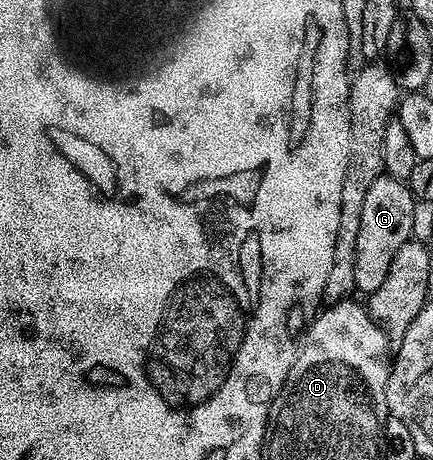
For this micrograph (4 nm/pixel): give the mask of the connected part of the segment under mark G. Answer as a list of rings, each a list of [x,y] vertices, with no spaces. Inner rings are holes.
[[[381,177],[373,180],[369,192],[365,192],[365,205],[361,207],[361,228],[357,232],[357,248],[353,260],[355,289],[363,296],[370,296],[385,284],[385,275],[393,256],[397,256],[401,244],[412,241],[413,208],[417,199],[411,194],[408,183],[401,178]]]

